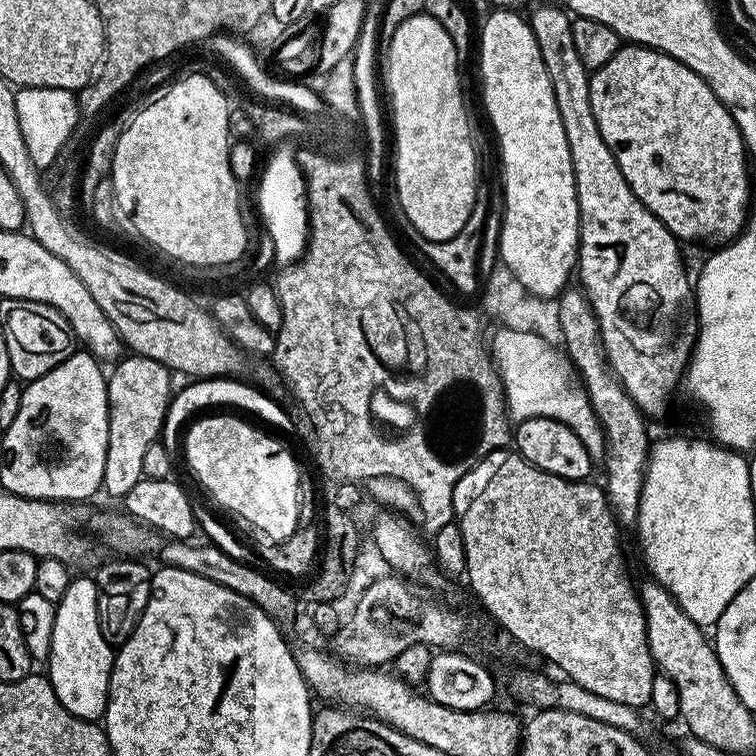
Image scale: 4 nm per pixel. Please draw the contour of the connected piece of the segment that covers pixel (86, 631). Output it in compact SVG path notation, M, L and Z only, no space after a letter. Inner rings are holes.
M77 575L56 605L54 638L46 661L46 675L58 694L58 702L83 720L99 721L108 705L108 683L112 673L114 648L102 638L98 618L98 598L95 579Z

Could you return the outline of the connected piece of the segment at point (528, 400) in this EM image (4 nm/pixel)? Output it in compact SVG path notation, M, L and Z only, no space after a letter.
M503 326L497 327L496 330L497 332L492 336L490 356L500 374L507 415L516 422L529 420L531 416L541 416L562 422L566 426L570 426L570 430L574 430L574 434L578 434L578 438L582 438L582 446L586 446L593 462L603 461L604 435L602 434L602 426L590 406L588 393L575 379L573 379L574 381L570 380L571 376L574 376L574 369L567 355L557 347L547 344L535 333L520 332L518 329L508 329Z

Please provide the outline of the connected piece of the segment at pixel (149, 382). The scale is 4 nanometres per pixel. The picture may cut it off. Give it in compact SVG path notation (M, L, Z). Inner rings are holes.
M135 354L125 355L113 368L116 369L107 377L108 445L103 491L123 498L130 494L130 489L139 480L144 479L142 461L146 449L161 439L164 418L168 415L168 406L174 395L174 376L162 362Z

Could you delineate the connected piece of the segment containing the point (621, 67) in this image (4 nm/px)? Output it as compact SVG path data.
M621 46L614 54L614 58L610 58L606 66L595 69L591 77L590 106L594 106L594 122L598 122L598 130L602 130L602 138L606 138L606 146L610 146L626 182L634 190L636 197L671 230L677 241L720 240L716 242L731 242L735 240L748 223L750 211L748 199L752 196L752 184L748 181L750 157L744 147L744 137L740 135L734 118L728 113L727 106L712 93L710 86L706 86L704 79L694 74L694 70L690 70L682 62L667 56L665 52L639 46Z

